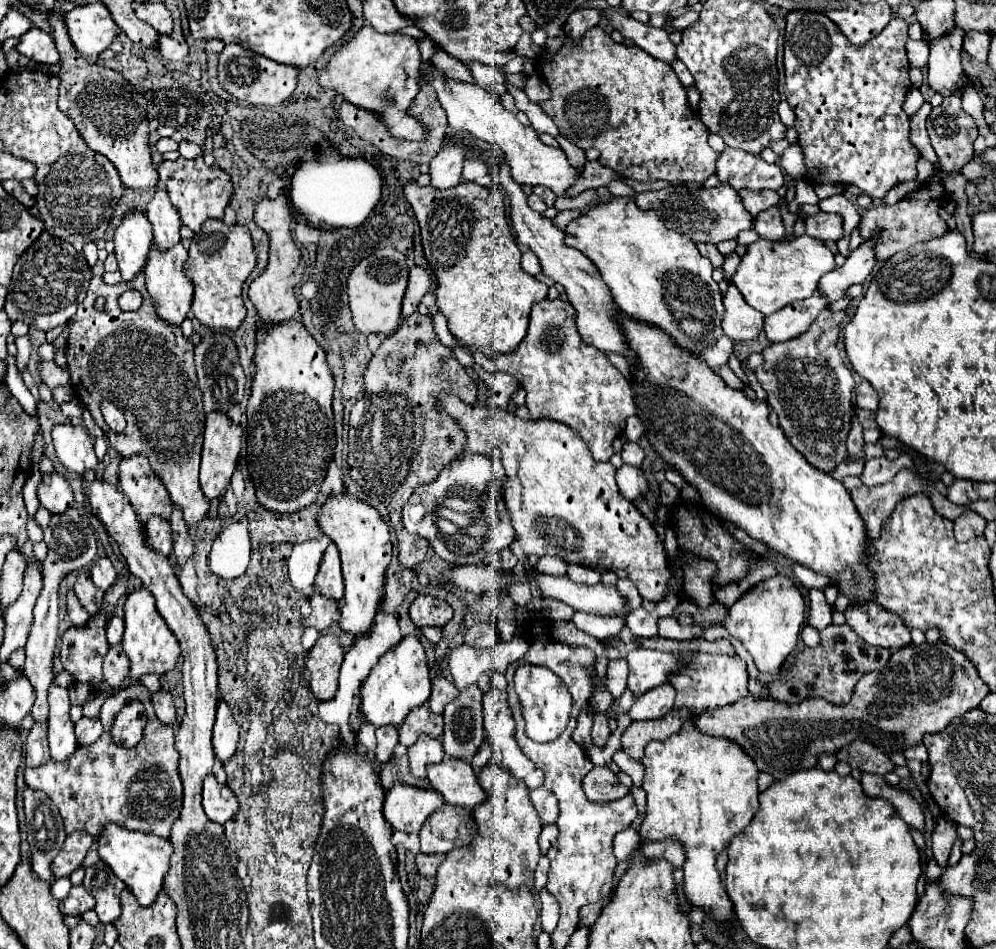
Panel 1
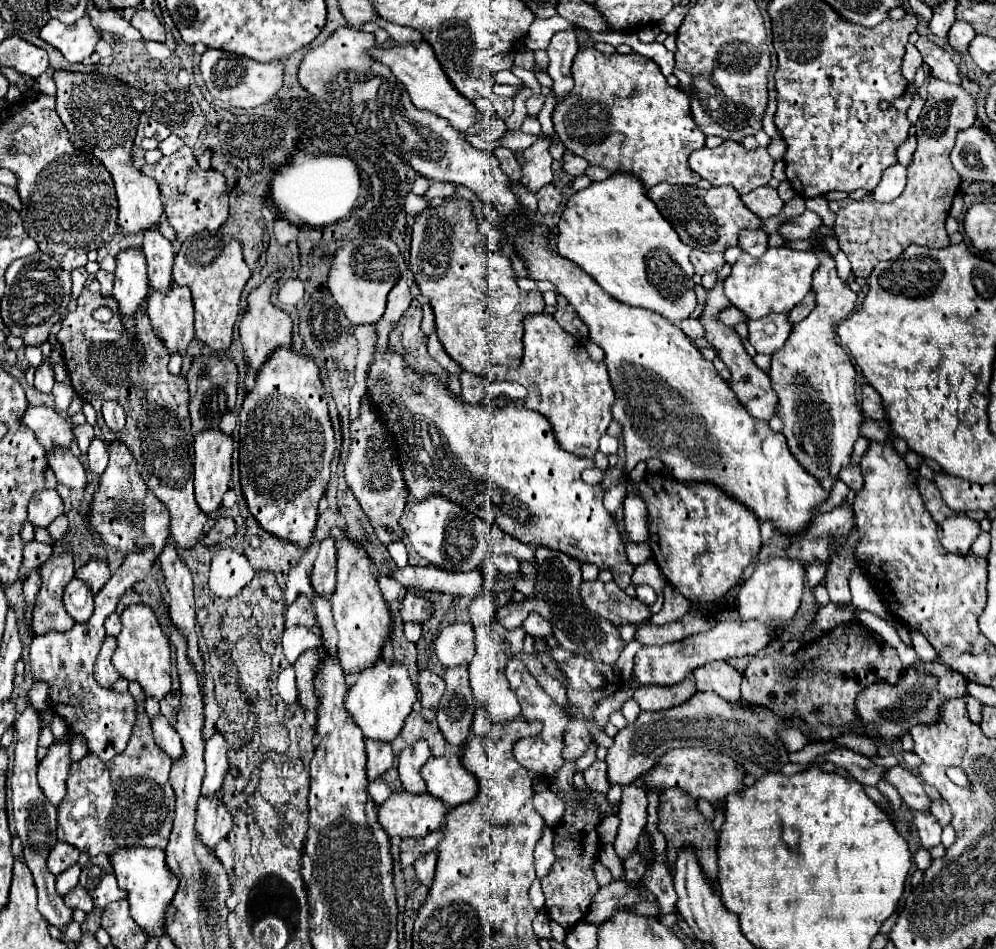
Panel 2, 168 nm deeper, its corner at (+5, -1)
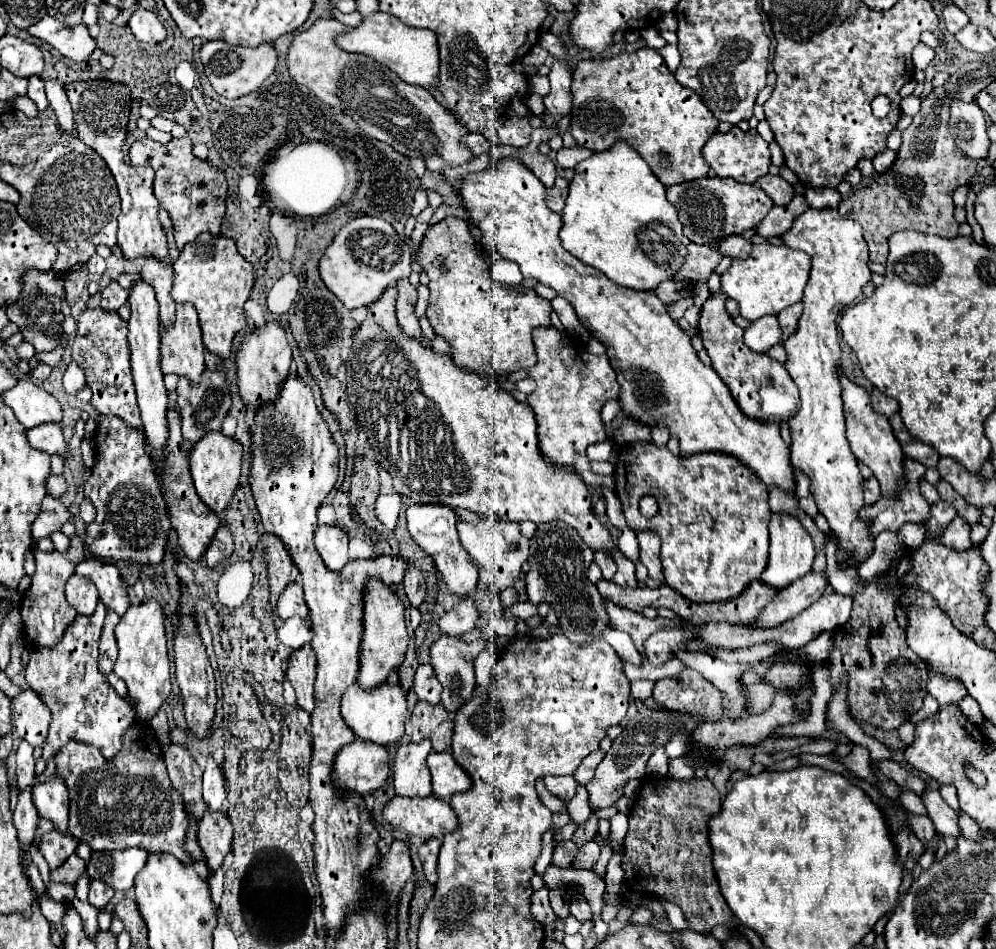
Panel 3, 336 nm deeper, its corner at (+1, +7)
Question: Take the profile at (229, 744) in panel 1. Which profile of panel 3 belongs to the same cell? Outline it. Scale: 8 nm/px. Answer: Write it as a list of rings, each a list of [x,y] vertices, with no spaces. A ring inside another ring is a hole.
[[[210,756],[206,762],[206,770],[204,770],[204,802],[208,812],[218,812],[222,806],[222,800],[226,798],[226,790],[224,790],[224,772],[222,768],[214,762],[214,758]]]

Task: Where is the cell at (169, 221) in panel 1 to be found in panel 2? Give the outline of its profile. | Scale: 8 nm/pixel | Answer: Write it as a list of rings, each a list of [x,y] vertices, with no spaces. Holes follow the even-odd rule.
[[[160,224],[156,228],[148,228],[144,232],[144,254],[148,262],[148,280],[156,290],[166,290],[172,282],[172,264],[174,264],[174,248],[168,238],[160,232]]]

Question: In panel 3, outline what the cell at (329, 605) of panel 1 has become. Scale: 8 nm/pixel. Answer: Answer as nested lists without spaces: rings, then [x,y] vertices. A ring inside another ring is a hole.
[[[298,582],[288,584],[278,598],[276,610],[278,610],[278,616],[282,620],[288,620],[288,618],[306,620],[308,618],[308,608],[306,608],[304,596],[302,596],[302,584],[298,584]]]

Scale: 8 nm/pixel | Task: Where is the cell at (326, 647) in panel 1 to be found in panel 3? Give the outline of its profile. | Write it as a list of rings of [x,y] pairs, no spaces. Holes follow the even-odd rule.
[[[304,644],[290,656],[290,668],[286,672],[288,682],[296,690],[296,704],[312,712],[314,710],[314,678],[316,678],[316,656],[310,644]]]

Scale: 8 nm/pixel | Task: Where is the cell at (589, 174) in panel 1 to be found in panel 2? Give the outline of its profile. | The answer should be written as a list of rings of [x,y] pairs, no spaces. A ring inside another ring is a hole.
[[[572,152],[564,154],[562,162],[564,162],[564,170],[566,170],[570,176],[574,176],[574,178],[576,178],[576,176],[582,176],[582,174],[586,172],[586,168],[588,168],[588,162],[586,162],[584,158],[572,154]]]

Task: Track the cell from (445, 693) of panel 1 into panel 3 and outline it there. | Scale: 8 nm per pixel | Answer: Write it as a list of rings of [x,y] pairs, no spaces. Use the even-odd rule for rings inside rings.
[[[430,664],[418,666],[416,676],[414,676],[414,686],[412,686],[412,690],[416,692],[418,700],[426,700],[426,702],[430,702],[430,704],[440,704],[442,686],[440,686],[434,670],[430,668]]]

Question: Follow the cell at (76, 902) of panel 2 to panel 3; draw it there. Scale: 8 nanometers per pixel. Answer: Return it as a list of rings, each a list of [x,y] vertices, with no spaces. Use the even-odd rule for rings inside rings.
[[[100,880],[90,882],[90,902],[92,902],[92,906],[102,910],[112,900],[112,896],[114,896],[114,890],[108,888],[108,884],[104,884]]]

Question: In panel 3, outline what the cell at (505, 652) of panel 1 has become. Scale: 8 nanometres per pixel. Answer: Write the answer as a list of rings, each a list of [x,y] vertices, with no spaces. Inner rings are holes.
[[[466,596],[464,600],[460,600],[452,610],[444,612],[444,616],[438,620],[438,626],[444,634],[450,636],[458,636],[462,632],[470,632],[478,620],[478,608],[474,598]]]

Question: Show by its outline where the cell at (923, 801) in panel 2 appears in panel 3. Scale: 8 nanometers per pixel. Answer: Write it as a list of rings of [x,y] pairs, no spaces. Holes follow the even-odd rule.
[[[928,788],[926,794],[922,796],[922,802],[924,802],[926,810],[928,810],[930,820],[934,822],[936,830],[942,836],[952,836],[952,838],[960,838],[962,836],[962,832],[958,828],[958,814],[942,800],[938,790]]]

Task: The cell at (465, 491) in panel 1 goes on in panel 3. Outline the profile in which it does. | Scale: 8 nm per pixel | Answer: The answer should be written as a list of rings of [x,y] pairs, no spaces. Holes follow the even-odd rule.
[[[414,504],[406,510],[406,518],[408,518],[410,536],[416,540],[416,544],[422,550],[426,550],[434,558],[442,582],[446,584],[446,590],[456,596],[468,596],[470,592],[474,592],[478,584],[478,568],[468,560],[468,554],[460,546],[458,532],[456,532],[458,516],[454,514],[454,510],[438,504],[422,504],[422,506]]]

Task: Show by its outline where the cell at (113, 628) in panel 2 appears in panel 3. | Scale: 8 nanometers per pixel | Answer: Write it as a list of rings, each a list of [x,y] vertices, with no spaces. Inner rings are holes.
[[[86,558],[76,566],[76,574],[88,578],[98,588],[100,600],[104,602],[108,610],[114,610],[120,616],[127,612],[130,598],[124,588],[122,576],[112,562],[98,560],[98,558]]]

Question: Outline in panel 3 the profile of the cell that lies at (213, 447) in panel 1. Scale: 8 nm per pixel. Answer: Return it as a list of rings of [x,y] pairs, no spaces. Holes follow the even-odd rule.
[[[210,432],[190,452],[190,474],[196,492],[200,500],[216,514],[220,514],[232,500],[240,484],[240,470],[242,470],[242,446],[238,440],[226,438],[222,432]]]

